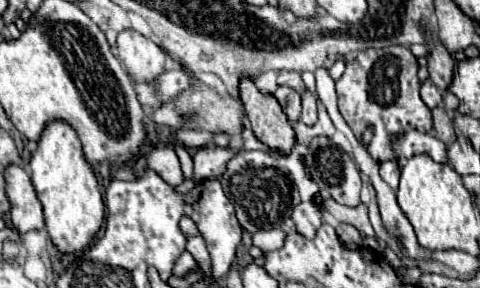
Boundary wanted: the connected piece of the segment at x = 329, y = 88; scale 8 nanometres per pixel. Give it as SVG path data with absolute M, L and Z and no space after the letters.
M317 68L315 70L315 80L317 80L317 94L319 94L319 100L323 102L323 106L327 108L333 124L337 126L337 130L341 130L347 138L351 134L351 128L345 124L343 116L339 114L339 108L337 108L337 92L335 92L335 80L329 76L329 72L325 68Z

